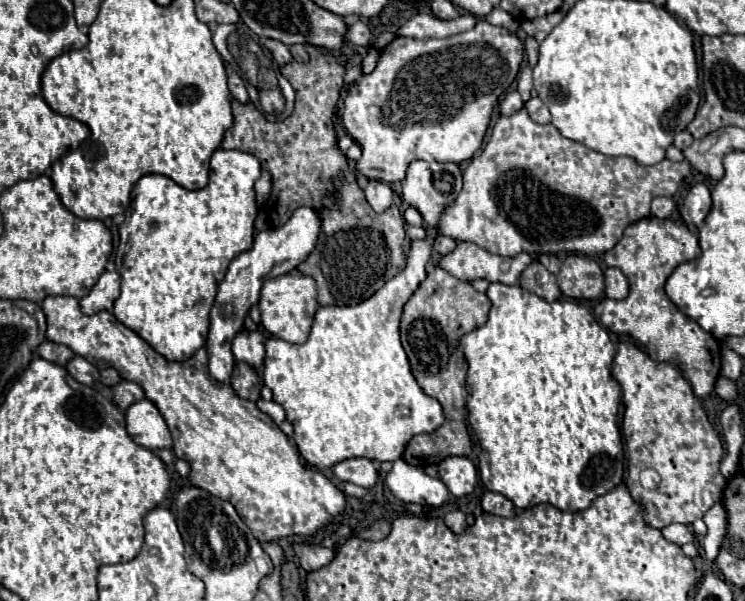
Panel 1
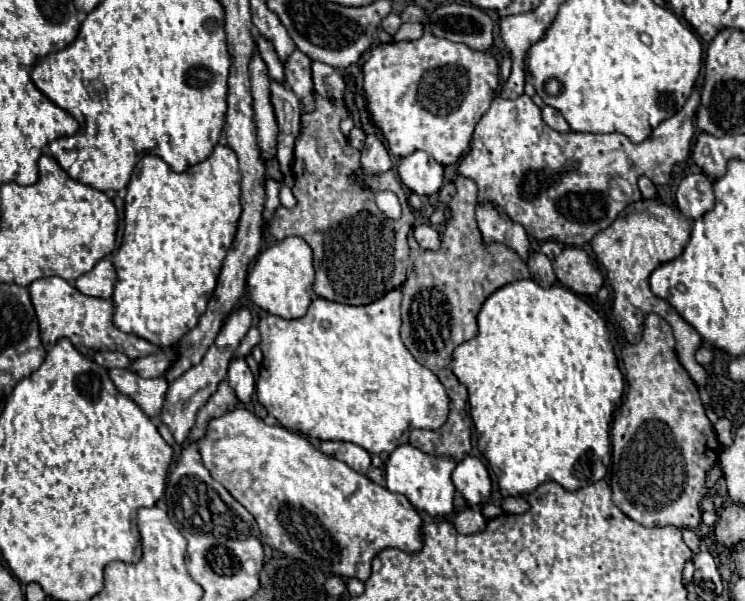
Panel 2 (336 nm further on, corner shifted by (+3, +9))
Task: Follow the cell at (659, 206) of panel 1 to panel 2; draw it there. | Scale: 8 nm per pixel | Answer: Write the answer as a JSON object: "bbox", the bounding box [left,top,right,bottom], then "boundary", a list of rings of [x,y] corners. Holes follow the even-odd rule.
{"bbox":[639,178,657,200],"boundary":[[[639,178],[639,190],[641,190],[641,194],[643,194],[643,198],[645,200],[649,200],[649,198],[657,198],[657,188],[655,188],[655,184],[649,180],[649,178]]]}

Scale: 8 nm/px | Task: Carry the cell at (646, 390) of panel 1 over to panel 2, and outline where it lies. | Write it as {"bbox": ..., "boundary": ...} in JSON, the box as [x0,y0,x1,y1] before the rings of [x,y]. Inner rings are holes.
{"bbox":[609,314,723,528],"boundary":[[[649,314],[644,320],[641,341],[627,344],[621,350],[621,358],[627,378],[627,396],[611,426],[613,464],[609,485],[611,483],[613,502],[625,516],[645,528],[667,524],[677,528],[695,528],[701,522],[701,502],[707,494],[707,472],[717,466],[723,446],[705,414],[695,382],[677,358],[673,328],[660,316]]]}

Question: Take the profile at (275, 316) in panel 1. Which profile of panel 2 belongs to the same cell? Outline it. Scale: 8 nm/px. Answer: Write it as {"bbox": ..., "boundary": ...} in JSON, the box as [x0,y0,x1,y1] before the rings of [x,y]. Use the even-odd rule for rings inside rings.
{"bbox":[247,238,313,320],"boundary":[[[285,238],[283,242],[263,250],[255,264],[253,270],[249,272],[247,278],[247,290],[249,290],[249,298],[253,304],[257,304],[259,308],[267,310],[269,314],[281,316],[285,320],[293,320],[293,318],[301,318],[307,314],[307,308],[313,300],[313,258],[311,258],[311,248],[307,246],[307,242],[303,242],[303,238]]]}

